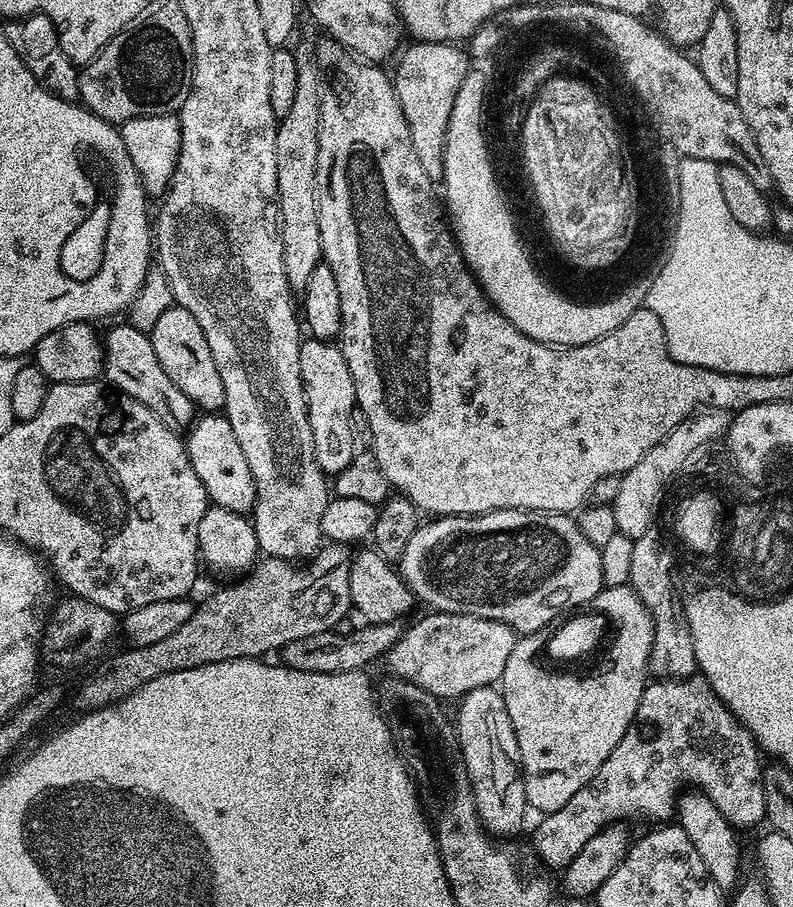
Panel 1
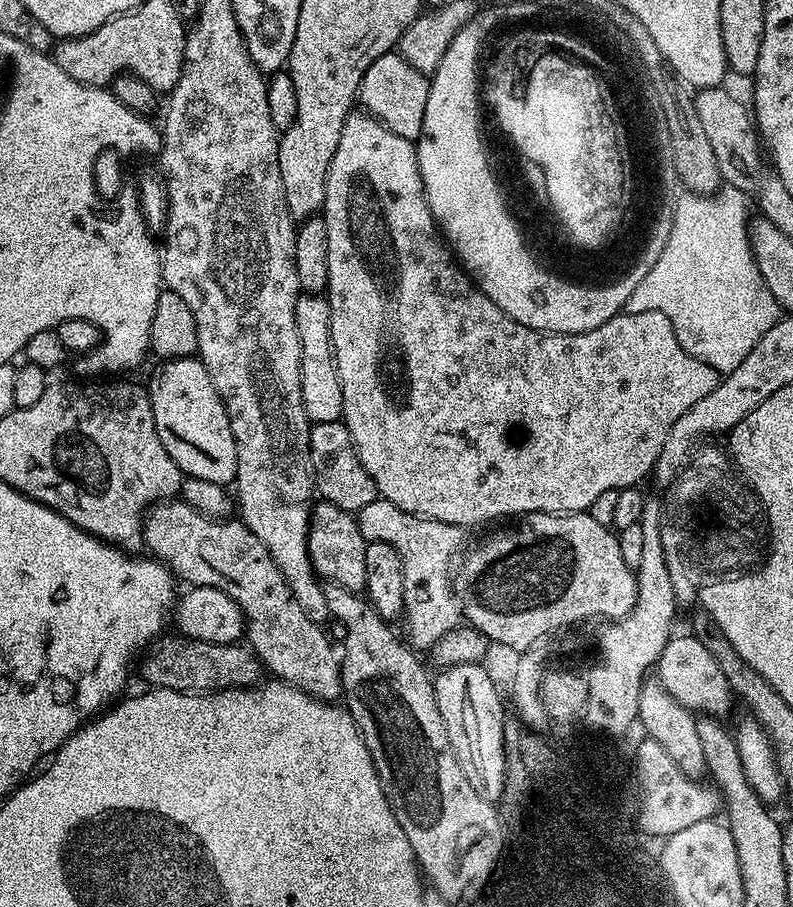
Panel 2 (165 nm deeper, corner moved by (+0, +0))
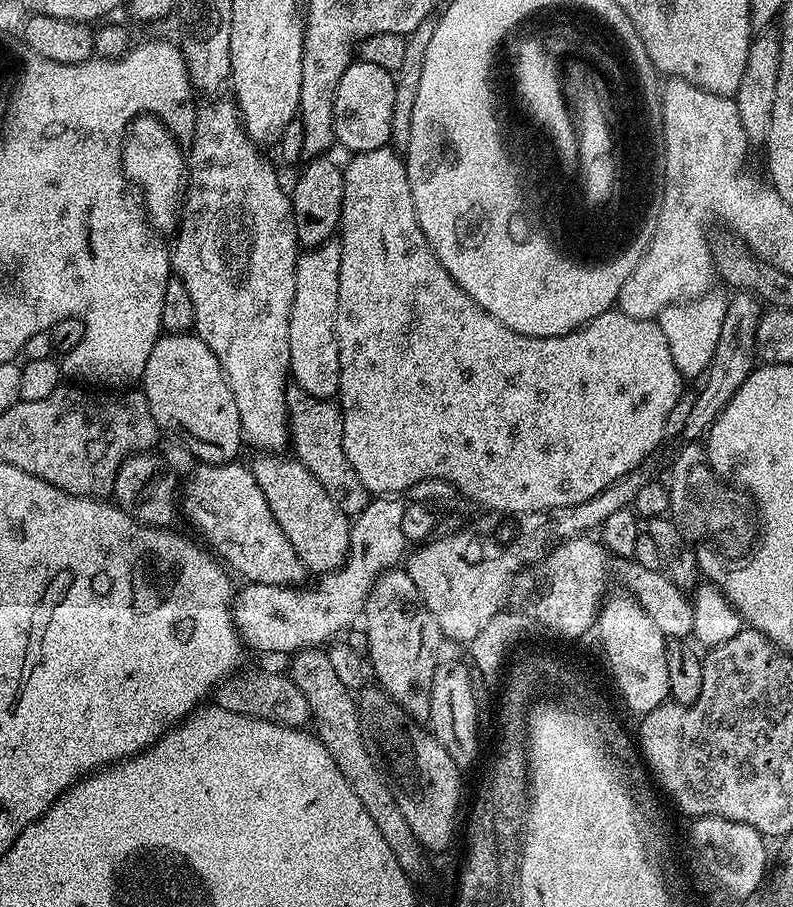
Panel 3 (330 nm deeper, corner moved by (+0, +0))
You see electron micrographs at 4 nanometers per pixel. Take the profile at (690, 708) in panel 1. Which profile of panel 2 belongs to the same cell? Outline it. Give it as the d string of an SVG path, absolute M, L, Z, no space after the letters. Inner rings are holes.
M673 634L666 642L658 661L660 683L665 692L669 692L678 703L693 714L703 714L713 718L724 718L728 707L734 704L730 686L726 682L726 674L722 674L722 666L711 656L710 650L698 642L691 634Z

